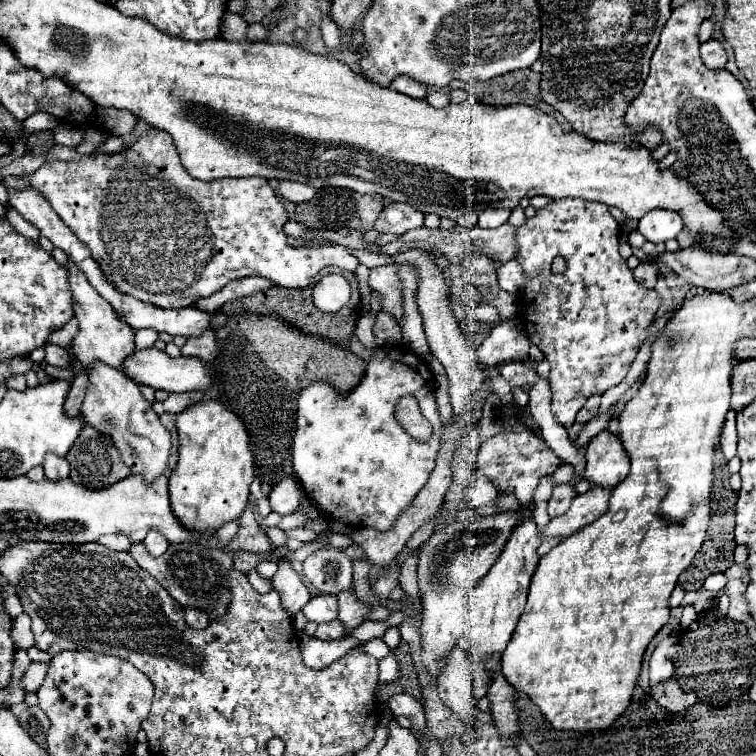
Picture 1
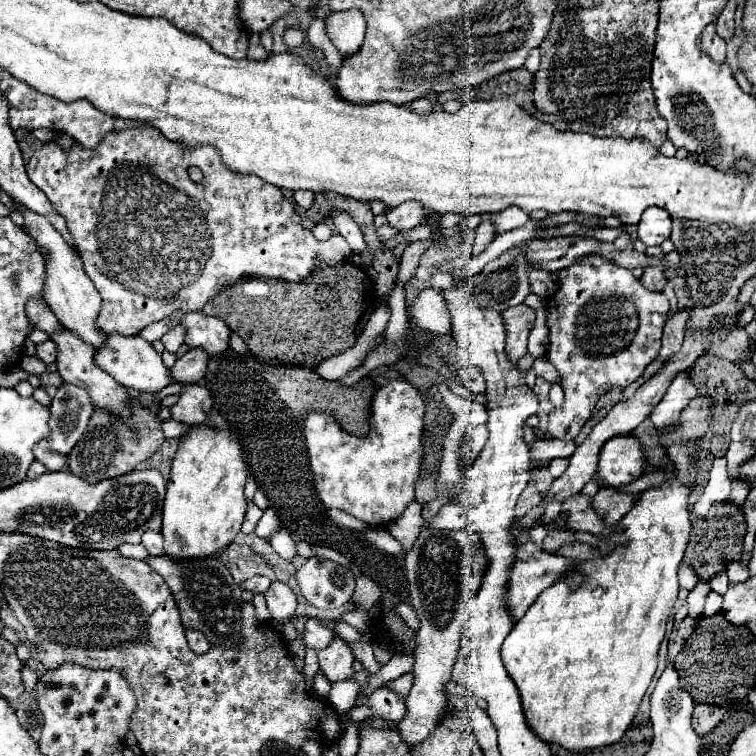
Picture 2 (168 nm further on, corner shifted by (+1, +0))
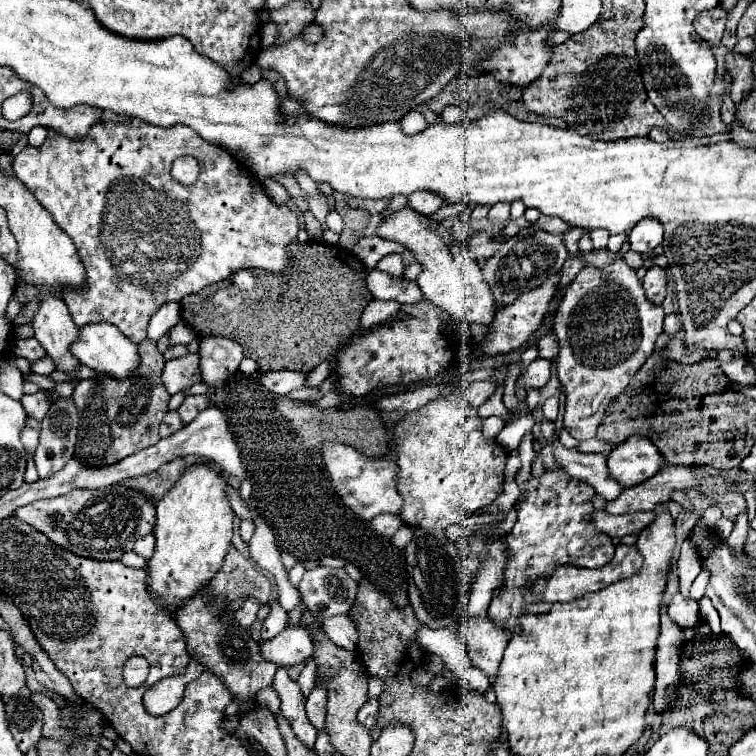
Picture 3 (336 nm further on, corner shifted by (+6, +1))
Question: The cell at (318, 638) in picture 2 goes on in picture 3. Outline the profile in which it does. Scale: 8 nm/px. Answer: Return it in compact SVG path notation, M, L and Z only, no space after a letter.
M287 626L273 640L261 642L261 652L277 666L293 666L313 656L313 640L307 628Z

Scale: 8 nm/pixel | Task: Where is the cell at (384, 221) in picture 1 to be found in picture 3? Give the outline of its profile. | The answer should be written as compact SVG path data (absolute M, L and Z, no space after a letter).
M415 192L415 194L407 196L407 208L415 210L423 216L431 216L441 206L443 206L443 200L439 200L439 196L431 196L431 192Z

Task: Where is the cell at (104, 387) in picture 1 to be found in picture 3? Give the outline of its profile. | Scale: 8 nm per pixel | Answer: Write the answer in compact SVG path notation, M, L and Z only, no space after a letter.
M43 292L41 294L41 306L37 310L37 316L35 316L35 322L33 322L33 330L35 330L35 338L39 340L39 344L47 350L47 356L55 362L57 370L61 372L75 372L81 368L81 362L71 354L71 344L79 338L79 328L75 326L67 306L63 300L43 300Z

